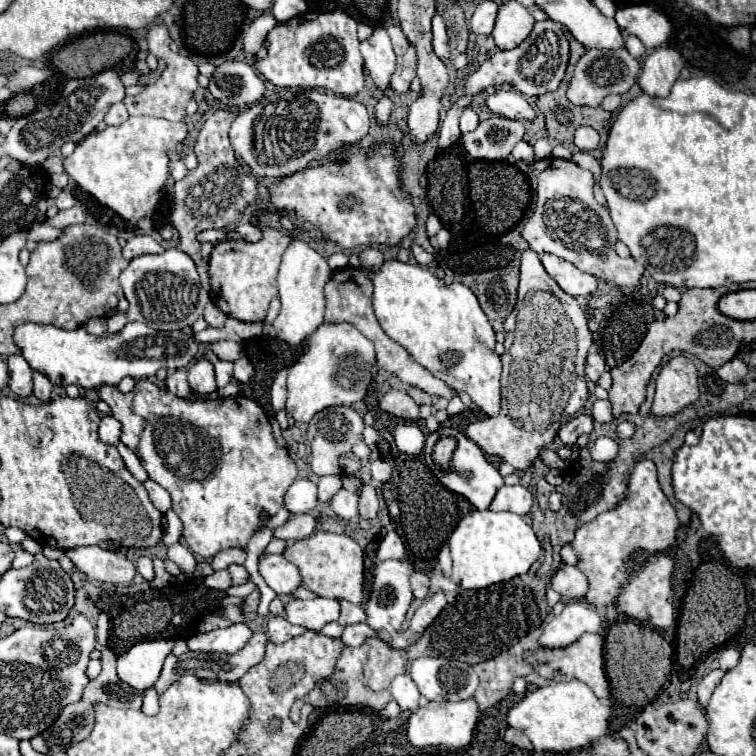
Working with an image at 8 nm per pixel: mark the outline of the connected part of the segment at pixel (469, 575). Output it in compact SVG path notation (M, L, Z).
M473 511L463 517L449 537L453 573L451 579L463 589L483 589L493 583L509 581L523 575L541 555L541 543L535 537L531 525L521 515L509 511Z

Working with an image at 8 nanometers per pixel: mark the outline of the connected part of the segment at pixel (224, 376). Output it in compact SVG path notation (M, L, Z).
M215 359L213 365L215 365L215 377L217 377L217 387L219 387L219 389L233 381L233 363Z

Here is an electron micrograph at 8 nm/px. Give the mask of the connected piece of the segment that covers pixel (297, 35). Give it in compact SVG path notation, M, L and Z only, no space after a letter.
M331 11L331 13L303 13L299 17L293 17L285 23L279 23L267 37L269 41L269 53L265 59L257 59L255 67L257 71L271 81L277 87L285 89L325 89L333 91L335 95L353 97L363 91L365 87L365 75L363 75L363 57L359 53L359 39L357 39L357 21L349 17L343 11Z

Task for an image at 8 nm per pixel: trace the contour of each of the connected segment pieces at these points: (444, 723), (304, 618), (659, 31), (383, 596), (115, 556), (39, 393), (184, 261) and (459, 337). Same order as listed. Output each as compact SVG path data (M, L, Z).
M473 697L463 699L463 701L431 701L425 707L419 707L407 721L407 737L413 747L465 747L473 739L473 731L479 721L479 705Z
M291 599L285 603L285 619L293 625L305 629L321 629L323 625L339 619L339 601L337 599L309 599L299 601Z
M629 5L617 9L615 21L627 35L639 37L647 49L655 49L665 43L671 33L669 19L649 5Z
M379 561L373 569L373 589L371 589L371 597L365 605L365 613L367 613L367 625L371 629L375 629L377 633L393 633L401 629L401 623L405 619L405 613L411 605L413 593L409 587L409 571L411 565L407 561Z
M103 547L69 549L67 557L75 567L93 581L129 585L137 573L135 565L121 551L107 551Z
M35 373L33 381L35 381L35 389L33 389L35 397L41 399L41 401L49 401L49 395L51 395L51 389L53 389L53 385L49 385L49 379L41 377L41 373Z
M167 249L161 255L141 255L135 257L129 267L121 273L121 287L129 301L127 313L117 311L107 319L109 331L121 331L123 325L139 321L157 331L179 331L191 327L201 315L199 305L199 273L193 259L179 249Z
M395 259L383 263L381 271L373 277L373 285L373 309L383 331L393 341L403 345L409 355L429 373L443 379L459 393L467 393L483 413L489 417L497 415L501 411L501 359L495 353L495 331L479 307L473 291L461 283L445 285L441 279L431 275L429 269Z

